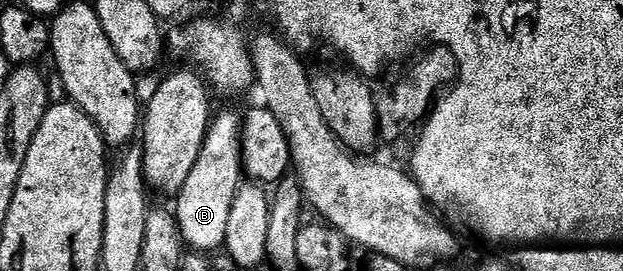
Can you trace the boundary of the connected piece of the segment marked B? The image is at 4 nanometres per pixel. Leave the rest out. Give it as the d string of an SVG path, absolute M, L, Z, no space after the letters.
M221 112L218 116L216 113L210 119L203 150L199 150L199 158L195 158L187 182L183 182L175 197L177 228L181 231L182 241L188 247L190 244L194 253L213 254L225 243L227 214L231 212L231 202L235 202L237 189L243 183L241 121L242 117L233 112Z

